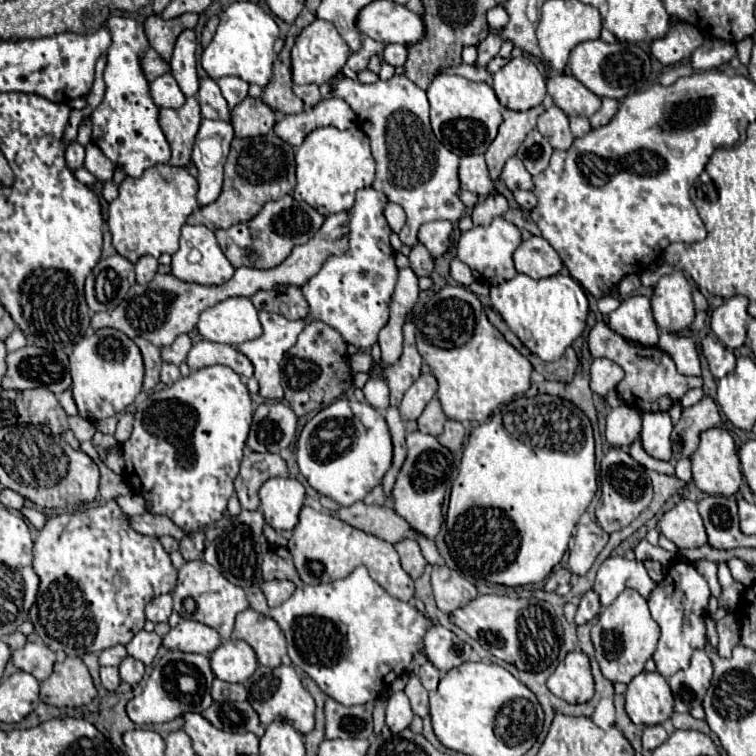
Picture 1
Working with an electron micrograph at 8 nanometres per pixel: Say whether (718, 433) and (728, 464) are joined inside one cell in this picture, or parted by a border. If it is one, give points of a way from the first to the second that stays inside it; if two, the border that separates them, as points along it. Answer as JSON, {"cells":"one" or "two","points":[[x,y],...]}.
{"cells":"one","points":[[715,451]]}

